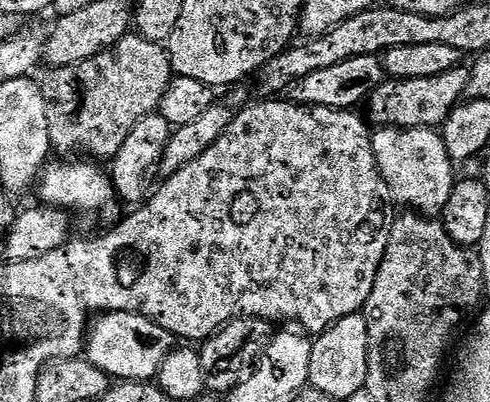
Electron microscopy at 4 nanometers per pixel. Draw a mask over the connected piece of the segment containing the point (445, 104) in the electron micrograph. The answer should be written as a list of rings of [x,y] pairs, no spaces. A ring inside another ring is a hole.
[[[458,67],[446,71],[444,75],[439,75],[435,79],[386,80],[385,84],[378,87],[373,96],[368,98],[368,120],[374,126],[395,129],[427,129],[444,126],[449,113],[457,108],[465,97],[469,75],[468,68]]]

